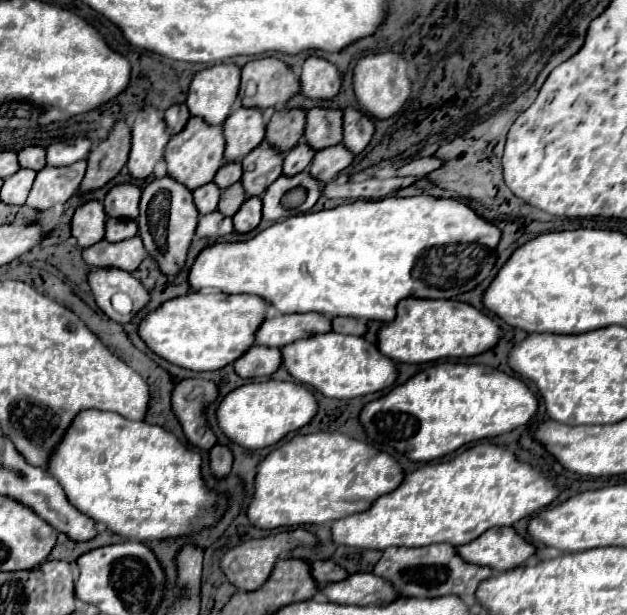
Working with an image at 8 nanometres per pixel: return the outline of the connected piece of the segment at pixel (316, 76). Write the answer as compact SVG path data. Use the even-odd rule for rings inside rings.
M308 58L302 64L302 94L312 100L334 100L340 94L342 76L334 64L322 58Z

